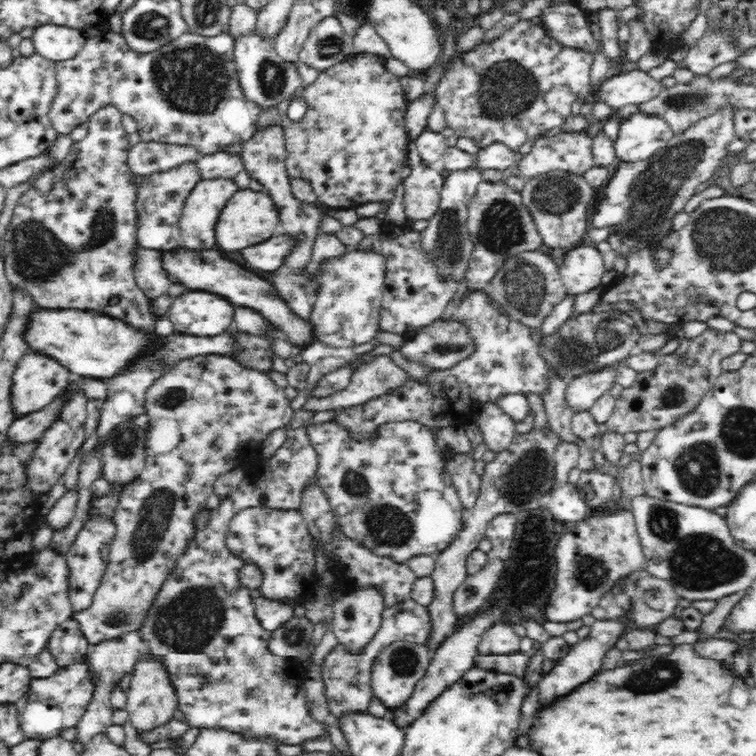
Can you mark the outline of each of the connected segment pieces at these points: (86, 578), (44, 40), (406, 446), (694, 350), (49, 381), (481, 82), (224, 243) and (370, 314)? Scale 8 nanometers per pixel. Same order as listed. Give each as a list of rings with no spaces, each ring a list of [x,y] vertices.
[[[91,518],[82,523],[82,527],[76,534],[74,544],[70,550],[63,555],[68,565],[68,598],[74,611],[85,610],[92,602],[94,592],[100,586],[101,580],[105,575],[105,570],[109,565],[109,551],[112,540],[115,538],[116,527],[111,519],[97,520]]]
[[[56,24],[35,28],[33,36],[35,52],[50,61],[66,61],[75,58],[82,50],[87,37],[84,30]]]
[[[332,418],[332,420],[324,420],[319,424],[310,424],[307,426],[307,433],[312,446],[316,447],[319,454],[317,486],[326,494],[332,509],[340,515],[342,534],[350,538],[357,546],[366,548],[375,556],[387,557],[394,560],[394,562],[407,563],[408,559],[416,556],[435,556],[435,554],[442,553],[463,529],[463,512],[465,510],[460,501],[460,494],[454,487],[452,474],[449,472],[447,463],[452,453],[433,433],[431,427],[416,422],[416,419],[400,419],[390,420],[390,422],[378,422],[378,424],[374,424],[372,430],[351,430],[347,424],[343,424],[338,418]]]
[[[709,327],[694,338],[684,337],[674,352],[657,356],[656,368],[637,373],[635,383],[623,389],[616,399],[614,412],[598,428],[594,437],[600,438],[609,432],[623,435],[626,432],[658,430],[672,424],[686,412],[694,410],[703,394],[724,371],[721,368],[722,358],[740,351],[740,340],[733,331],[720,332]]]
[[[42,350],[28,351],[16,364],[11,376],[11,403],[16,416],[36,412],[67,390],[76,376],[68,370],[57,358]]]
[[[520,19],[516,22],[510,30],[506,30],[502,36],[490,40],[490,42],[482,42],[477,46],[474,46],[471,50],[464,51],[460,56],[450,63],[450,68],[446,72],[435,89],[435,99],[438,104],[442,107],[445,114],[445,121],[448,127],[454,130],[454,135],[457,137],[466,137],[472,139],[477,147],[484,147],[495,141],[502,141],[514,150],[518,150],[521,145],[527,142],[528,138],[534,137],[536,135],[542,135],[549,131],[550,133],[554,130],[556,126],[559,126],[564,122],[565,118],[571,115],[572,104],[574,102],[581,102],[589,93],[592,92],[593,87],[591,85],[591,75],[593,56],[592,52],[584,51],[583,49],[578,49],[576,47],[570,47],[560,43],[560,41],[554,39],[550,33],[548,33],[547,28],[543,26],[536,26],[532,24],[531,20]]]
[[[238,188],[228,202],[222,206],[214,222],[215,243],[228,251],[238,251],[250,244],[258,244],[277,233],[278,209],[265,191],[254,191],[250,188]]]
[[[346,245],[342,254],[324,258],[324,261],[314,265],[310,278],[314,294],[308,319],[324,345],[334,348],[353,347],[370,341],[378,334],[387,264],[388,257],[378,250]]]

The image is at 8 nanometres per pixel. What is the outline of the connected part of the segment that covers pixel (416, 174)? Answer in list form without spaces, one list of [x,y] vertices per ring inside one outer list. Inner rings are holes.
[[[416,141],[408,144],[407,164],[411,168],[409,177],[403,180],[402,204],[408,220],[428,219],[438,210],[441,190],[445,178],[442,173],[423,162]]]

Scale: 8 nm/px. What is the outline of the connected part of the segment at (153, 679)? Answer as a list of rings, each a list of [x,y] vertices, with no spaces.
[[[148,652],[142,656],[136,664],[135,672],[131,676],[131,683],[126,693],[126,712],[132,728],[136,728],[139,735],[146,734],[159,726],[164,726],[174,719],[174,712],[178,708],[178,697],[168,683],[168,675],[160,667],[158,661],[154,661]]]

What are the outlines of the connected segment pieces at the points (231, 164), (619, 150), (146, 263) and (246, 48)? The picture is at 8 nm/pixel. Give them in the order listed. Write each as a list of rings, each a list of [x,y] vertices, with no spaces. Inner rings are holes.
[[[220,151],[213,154],[204,154],[190,163],[196,167],[196,173],[200,175],[200,178],[214,178],[214,176],[235,178],[237,172],[243,170],[240,157]]]
[[[634,112],[620,121],[618,138],[613,142],[615,156],[626,163],[644,162],[666,148],[674,134],[659,116]]]
[[[140,249],[139,261],[135,264],[135,281],[151,301],[168,290],[176,278],[164,270],[162,252],[156,249]]]
[[[254,33],[250,34],[248,38],[240,38],[238,42],[235,42],[233,59],[244,99],[258,105],[258,109],[262,111],[272,107],[279,108],[280,104],[293,96],[301,85],[301,78],[297,73],[296,66],[283,62],[273,50],[273,44],[265,42]]]

